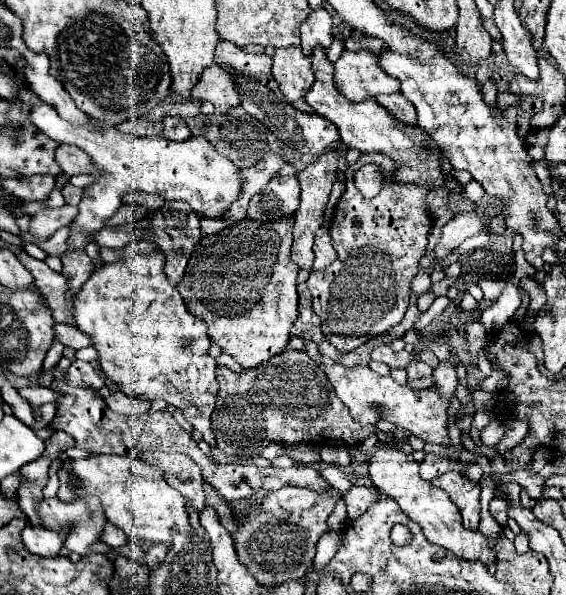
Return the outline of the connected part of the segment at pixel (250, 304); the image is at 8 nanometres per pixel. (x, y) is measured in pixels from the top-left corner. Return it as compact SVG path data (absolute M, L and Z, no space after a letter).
M292 215L268 223L246 217L228 225L220 233L206 235L194 247L184 279L178 283L178 291L184 297L188 311L208 323L208 335L212 343L220 345L222 351L232 355L244 369L250 369L262 361L268 361L272 355L282 353L290 339L292 323L298 317L296 277L300 269L290 257L290 245L294 241L294 237L290 237L292 227Z

